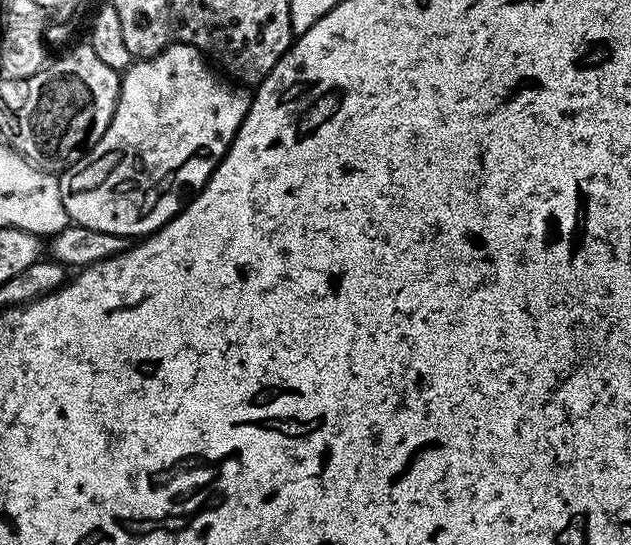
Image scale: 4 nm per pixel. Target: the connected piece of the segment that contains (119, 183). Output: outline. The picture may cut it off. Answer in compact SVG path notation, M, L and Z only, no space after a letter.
M171 43L161 53L154 55L152 59L141 59L132 62L122 72L119 85L119 100L115 106L109 129L105 129L101 141L97 141L97 145L93 145L91 151L82 155L72 167L68 167L66 171L58 176L59 188L61 189L61 205L65 205L65 213L72 224L80 223L89 229L101 229L105 233L113 233L114 235L146 237L171 222L171 218L179 214L192 197L198 195L199 190L207 184L209 177L225 157L225 153L235 139L237 129L243 124L243 118L247 116L247 110L251 108L252 92L246 86L236 85L234 82L228 81L214 66L211 68L210 65L212 66L208 56L193 44Z

